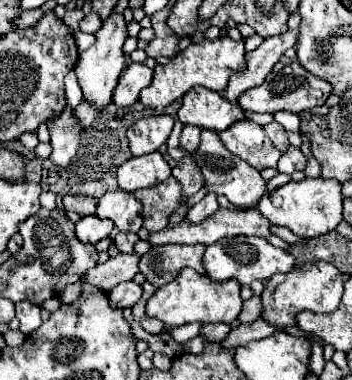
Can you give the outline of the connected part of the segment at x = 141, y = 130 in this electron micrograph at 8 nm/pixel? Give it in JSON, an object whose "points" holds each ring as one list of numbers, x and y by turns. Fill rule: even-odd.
{"points":[[151,115,139,119,127,129,131,153,139,157,157,151,171,135,171,129,173,129,173,119,169,115]]}

